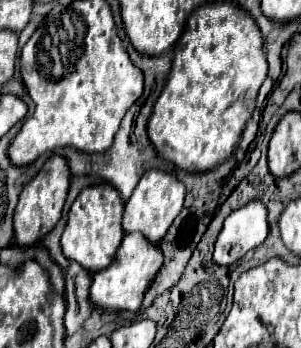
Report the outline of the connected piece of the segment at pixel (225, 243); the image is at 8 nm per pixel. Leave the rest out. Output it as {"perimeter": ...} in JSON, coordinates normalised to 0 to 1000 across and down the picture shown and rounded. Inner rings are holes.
{"perimeter":[[[837,569],[837,580],[777,603],[744,632],[711,713],[711,753],[731,764],[791,753],[824,718],[857,713],[890,667],[890,603],[864,569]]]}

